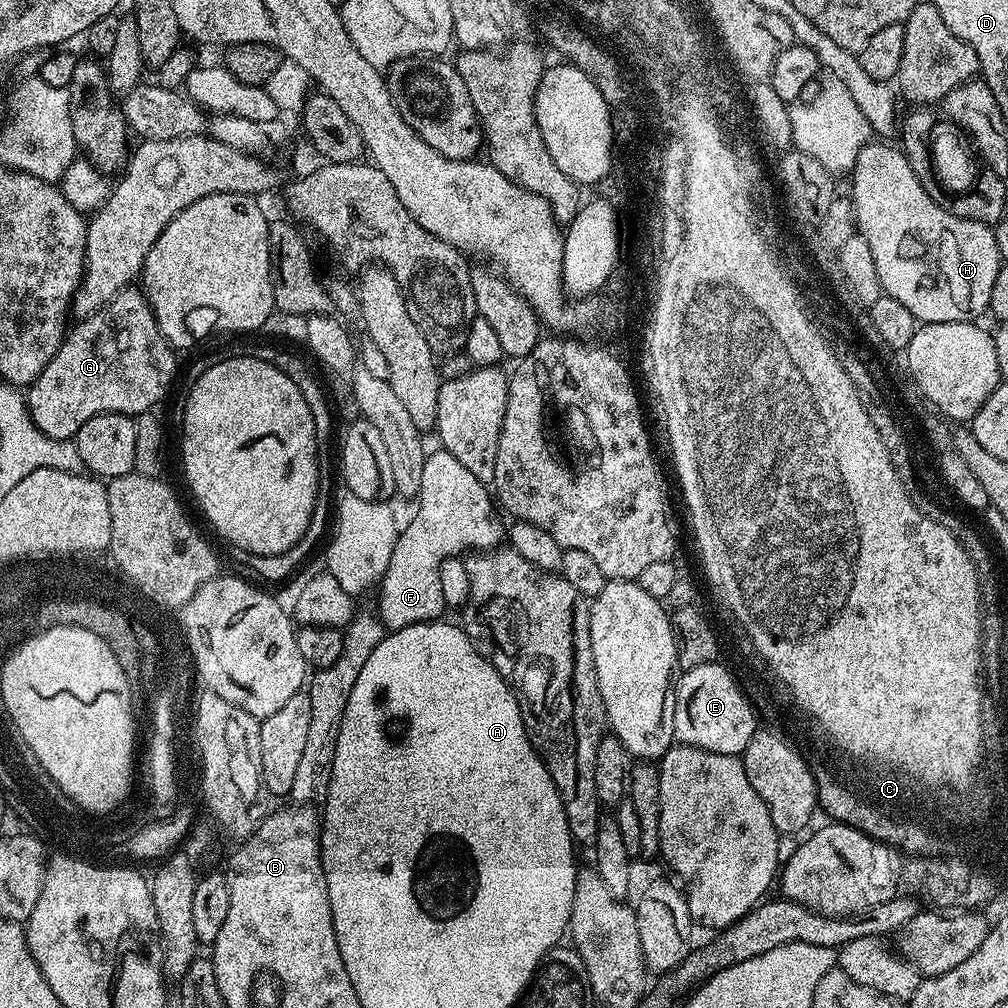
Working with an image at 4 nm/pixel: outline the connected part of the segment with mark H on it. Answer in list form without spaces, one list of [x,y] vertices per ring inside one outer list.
[[[891,143],[865,144],[850,173],[852,215],[859,235],[868,244],[883,295],[898,298],[898,302],[902,302],[902,306],[914,314],[916,321],[924,324],[980,318],[976,316],[989,311],[994,282],[1002,263],[992,228],[958,218],[947,208],[938,206],[938,202],[934,202],[934,198],[922,190],[922,182],[918,182],[914,170],[910,170],[908,157],[899,147],[891,148],[888,144]]]

